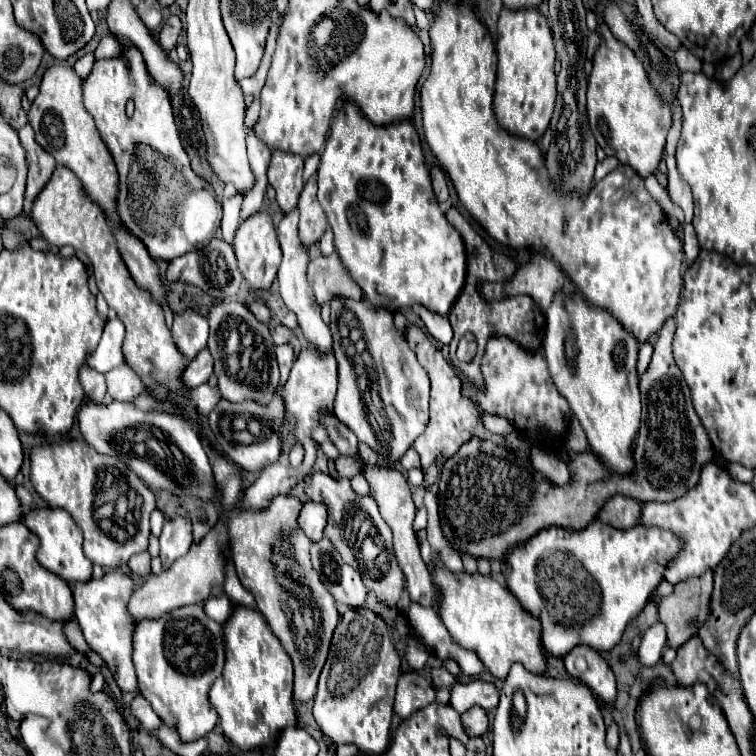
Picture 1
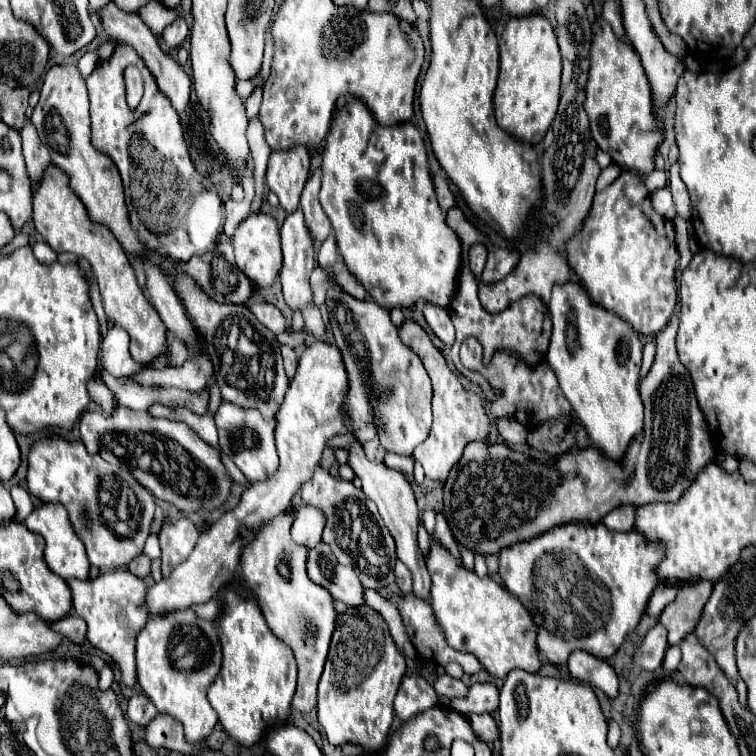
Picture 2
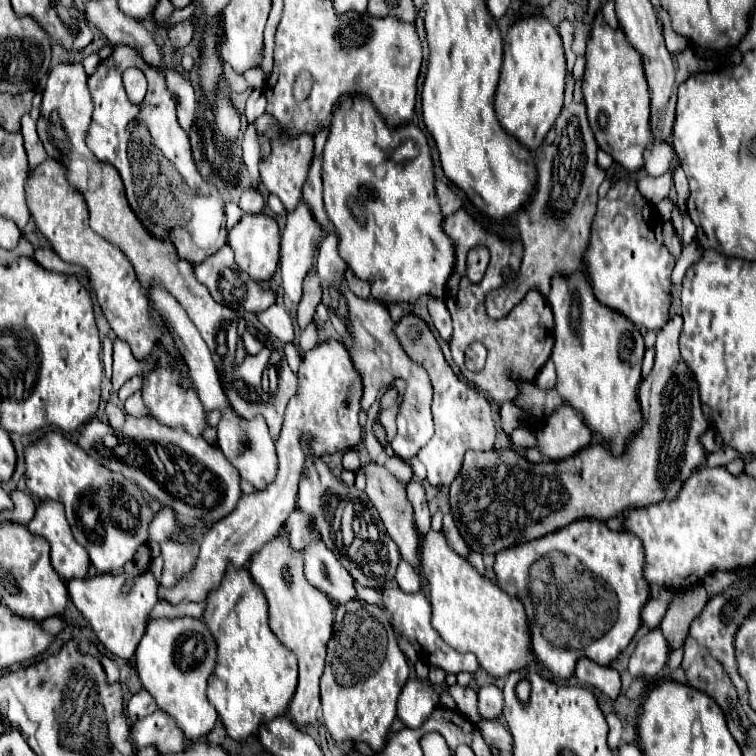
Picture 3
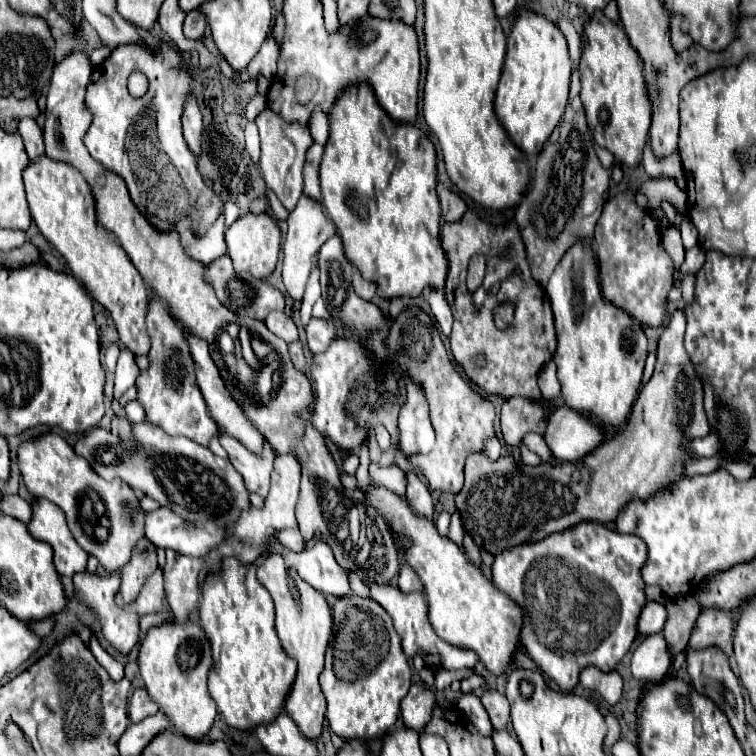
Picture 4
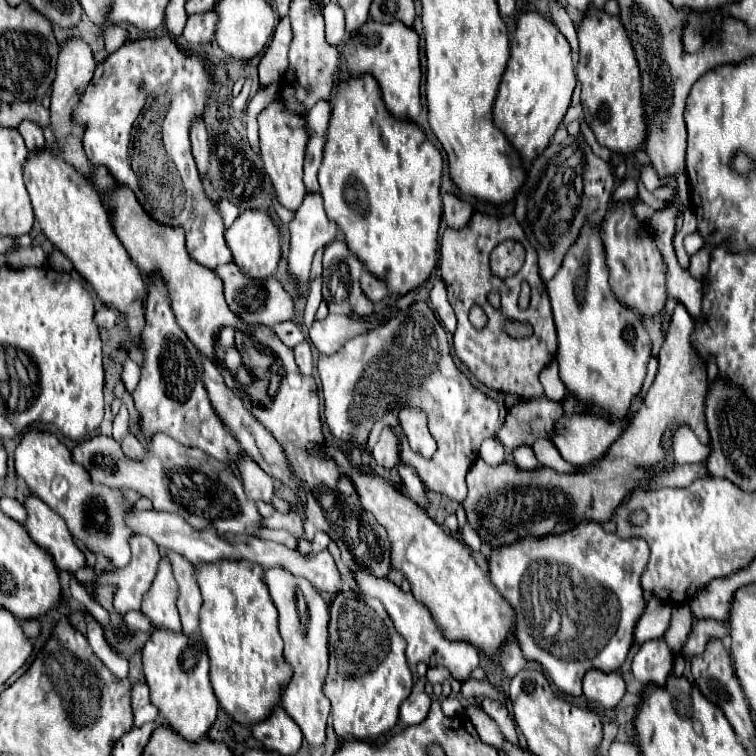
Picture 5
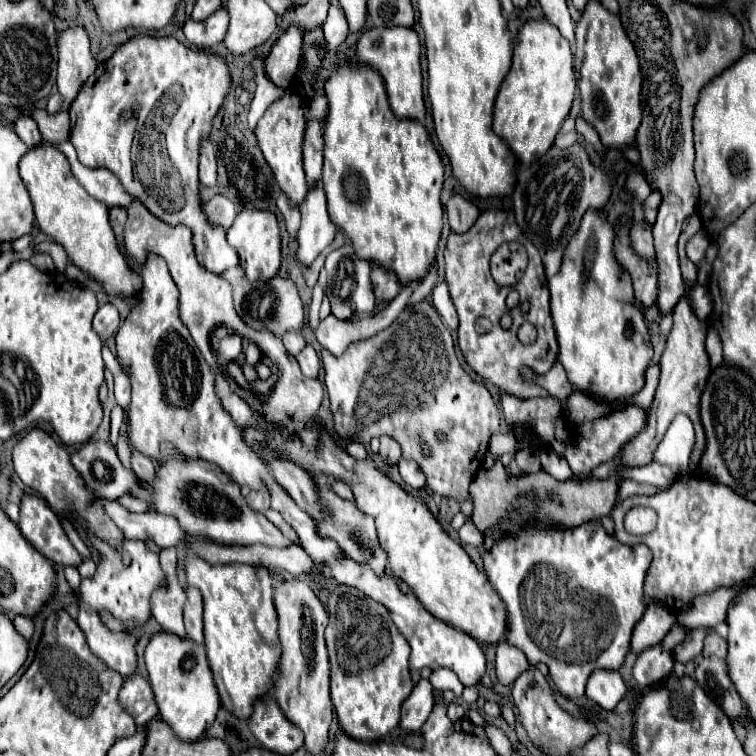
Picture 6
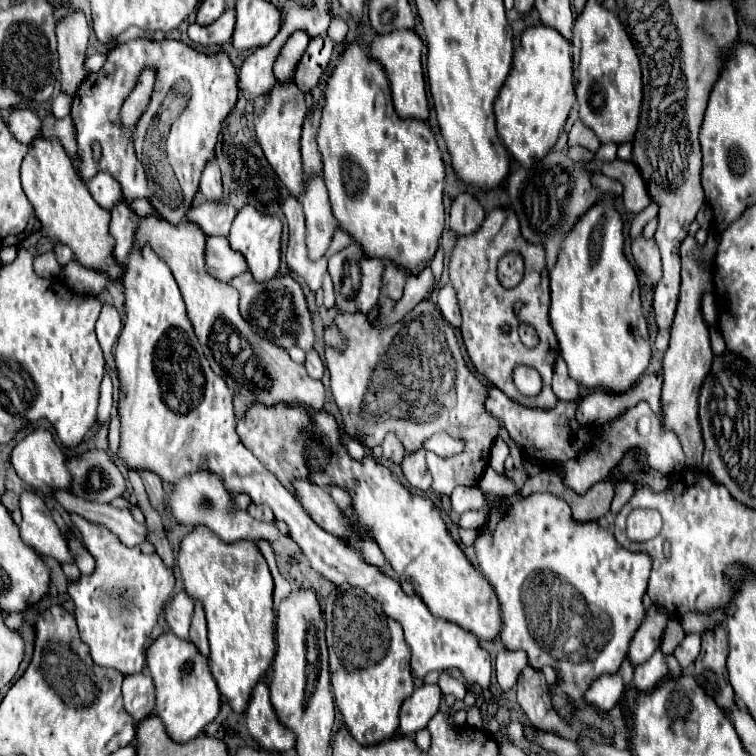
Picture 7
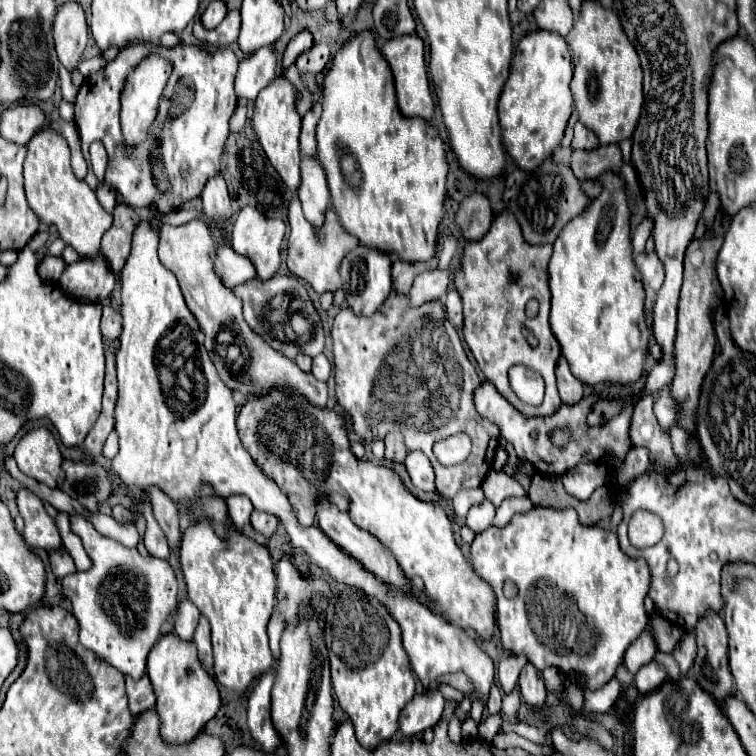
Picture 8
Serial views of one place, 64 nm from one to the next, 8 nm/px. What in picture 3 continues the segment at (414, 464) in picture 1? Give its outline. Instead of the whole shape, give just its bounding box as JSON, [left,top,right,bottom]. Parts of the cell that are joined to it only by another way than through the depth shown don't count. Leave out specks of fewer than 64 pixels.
[386,456,414,484]

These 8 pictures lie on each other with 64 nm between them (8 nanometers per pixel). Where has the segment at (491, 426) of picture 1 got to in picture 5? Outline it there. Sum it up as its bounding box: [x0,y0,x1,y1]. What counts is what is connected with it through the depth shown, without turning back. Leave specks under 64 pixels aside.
[532,438,574,472]

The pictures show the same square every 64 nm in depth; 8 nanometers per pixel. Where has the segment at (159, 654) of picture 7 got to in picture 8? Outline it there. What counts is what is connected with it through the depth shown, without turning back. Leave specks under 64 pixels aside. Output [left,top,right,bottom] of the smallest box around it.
[146,632,220,744]

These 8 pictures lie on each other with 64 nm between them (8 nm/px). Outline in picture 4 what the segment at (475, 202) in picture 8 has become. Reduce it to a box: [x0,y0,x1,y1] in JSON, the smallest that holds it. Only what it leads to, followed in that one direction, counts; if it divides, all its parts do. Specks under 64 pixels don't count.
[440,188,466,222]

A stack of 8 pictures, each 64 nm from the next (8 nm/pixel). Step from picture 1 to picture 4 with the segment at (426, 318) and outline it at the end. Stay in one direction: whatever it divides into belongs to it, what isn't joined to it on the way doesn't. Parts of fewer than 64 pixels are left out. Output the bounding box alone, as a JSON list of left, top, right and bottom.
[428,290,454,336]

